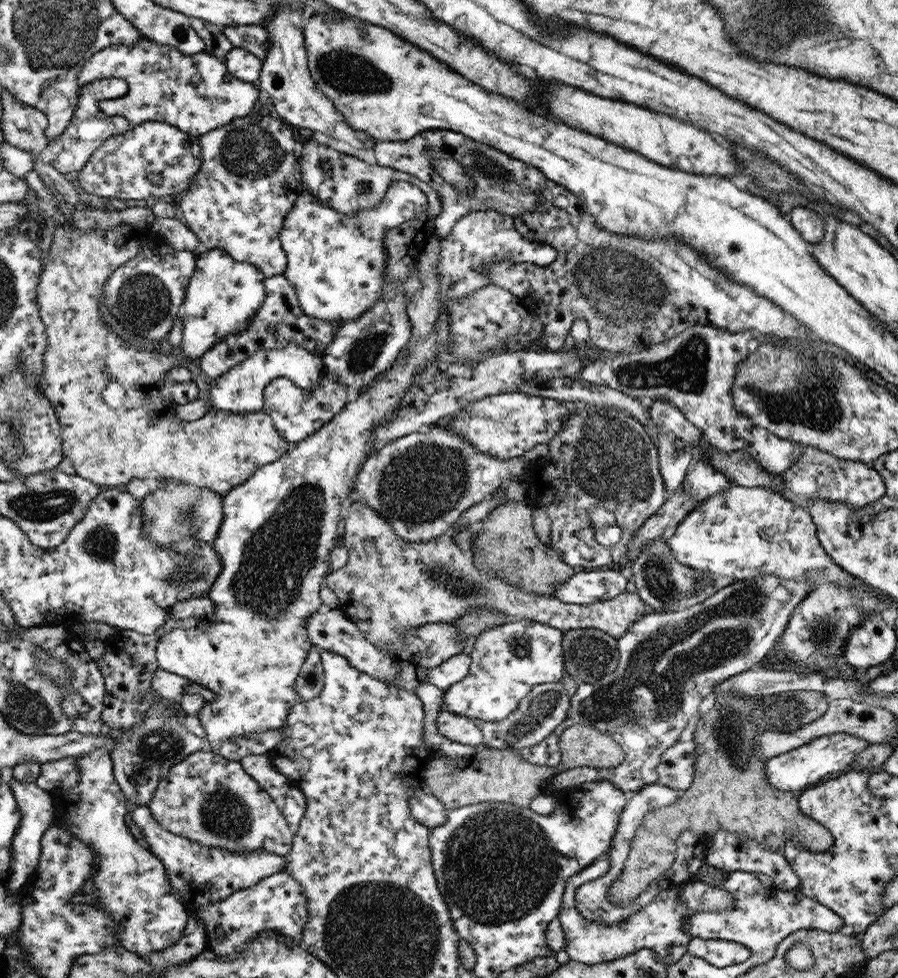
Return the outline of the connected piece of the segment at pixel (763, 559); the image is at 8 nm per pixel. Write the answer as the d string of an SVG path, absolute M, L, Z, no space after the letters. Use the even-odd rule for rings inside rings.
M735 484L726 492L710 496L668 533L666 546L680 564L721 579L742 580L770 573L784 579L806 575L808 579L818 578L820 582L830 581L850 587L864 583L840 568L826 553L816 536L816 525L809 512L786 501L770 487Z

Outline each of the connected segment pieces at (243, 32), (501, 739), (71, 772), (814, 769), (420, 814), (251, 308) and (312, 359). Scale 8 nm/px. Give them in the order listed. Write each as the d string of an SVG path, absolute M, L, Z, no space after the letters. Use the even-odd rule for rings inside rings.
M257 25L228 26L224 27L224 34L234 43L234 47L249 50L261 60L266 58L270 33L264 27Z
M561 681L536 684L526 697L520 700L518 708L504 720L492 722L473 718L473 721L482 731L483 744L492 749L520 750L542 742L554 732L554 729L568 716L570 699Z
M70 756L60 760L41 764L41 771L33 783L46 792L61 791L72 788L78 783L80 774L76 768L78 756Z
M828 734L818 736L794 750L785 752L766 761L766 780L772 788L782 790L782 792L792 792L798 794L800 791L814 787L820 780L824 780L828 774L847 770L848 766L854 762L854 757L858 752L868 747L869 741L858 736L844 734Z
M416 789L414 797L410 797L410 812L416 822L427 826L429 829L444 824L450 810L438 800L436 796L425 790Z
M202 249L197 254L196 268L192 273L191 284L187 286L187 300L183 302L183 309L180 313L182 341L178 346L178 353L188 361L198 363L199 359L208 353L208 350L216 346L216 342L223 342L226 336L230 336L234 332L248 330L250 322L254 320L256 312L260 310L260 306L266 298L265 278L266 275L259 267L252 266L251 263L236 262L224 249Z
M290 343L280 350L259 350L247 361L228 370L222 377L213 380L210 388L212 410L224 410L230 414L250 414L263 410L263 393L276 378L288 378L306 393L312 393L327 374L322 354L314 354L298 343Z

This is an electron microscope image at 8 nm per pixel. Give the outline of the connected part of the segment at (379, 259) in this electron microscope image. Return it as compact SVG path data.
M404 181L393 182L380 204L368 209L360 209L358 215L340 213L334 207L324 205L316 195L306 190L300 192L288 216L284 218L280 242L283 243L288 260L283 275L296 290L296 297L302 311L308 316L322 320L350 322L350 320L358 320L362 314L374 308L384 288L388 288L392 282L390 277L386 277L386 249L384 249L386 232L400 226L409 218L420 216L427 207L426 194L418 186Z

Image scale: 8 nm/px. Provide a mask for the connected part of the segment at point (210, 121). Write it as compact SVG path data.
M144 35L132 45L112 45L94 53L78 78L79 91L102 78L126 80L128 92L124 96L99 102L104 114L124 116L132 126L146 121L166 122L198 137L250 115L258 100L258 90L250 82L232 76L224 60L206 51L187 55L178 47L156 43Z

